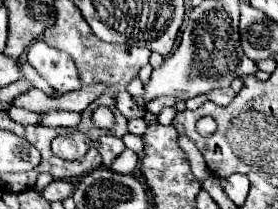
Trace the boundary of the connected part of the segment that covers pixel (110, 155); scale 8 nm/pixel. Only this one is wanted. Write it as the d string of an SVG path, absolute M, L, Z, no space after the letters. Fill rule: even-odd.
M103 135L95 141L95 147L101 151L101 159L103 159L103 167L109 167L113 163L113 159L117 155L123 153L125 143L113 135Z

